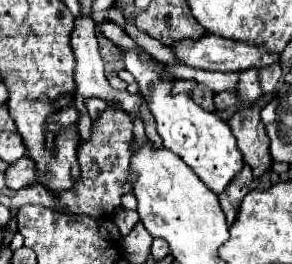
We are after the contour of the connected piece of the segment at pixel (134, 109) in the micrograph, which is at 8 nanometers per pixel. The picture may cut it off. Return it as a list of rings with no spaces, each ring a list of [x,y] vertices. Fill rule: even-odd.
[[[78,17],[76,19],[76,27],[72,31],[72,51],[74,51],[74,57],[76,57],[76,67],[74,67],[74,81],[76,81],[76,96],[74,98],[75,107],[80,112],[80,121],[78,124],[79,133],[82,141],[88,141],[90,139],[92,122],[88,115],[87,109],[84,105],[84,99],[88,97],[98,97],[106,103],[116,103],[122,111],[126,111],[128,115],[132,117],[140,117],[140,93],[136,95],[130,95],[128,91],[116,91],[110,87],[110,83],[106,81],[104,77],[104,63],[102,63],[102,57],[100,57],[100,51],[98,51],[98,39],[96,39],[96,33],[94,33],[94,27],[96,23],[90,19],[90,17]]]

